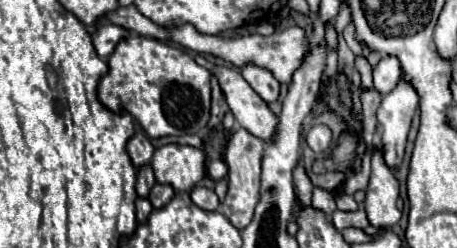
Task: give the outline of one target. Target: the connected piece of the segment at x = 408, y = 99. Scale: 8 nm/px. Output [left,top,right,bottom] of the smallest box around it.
[376,80,418,170]

